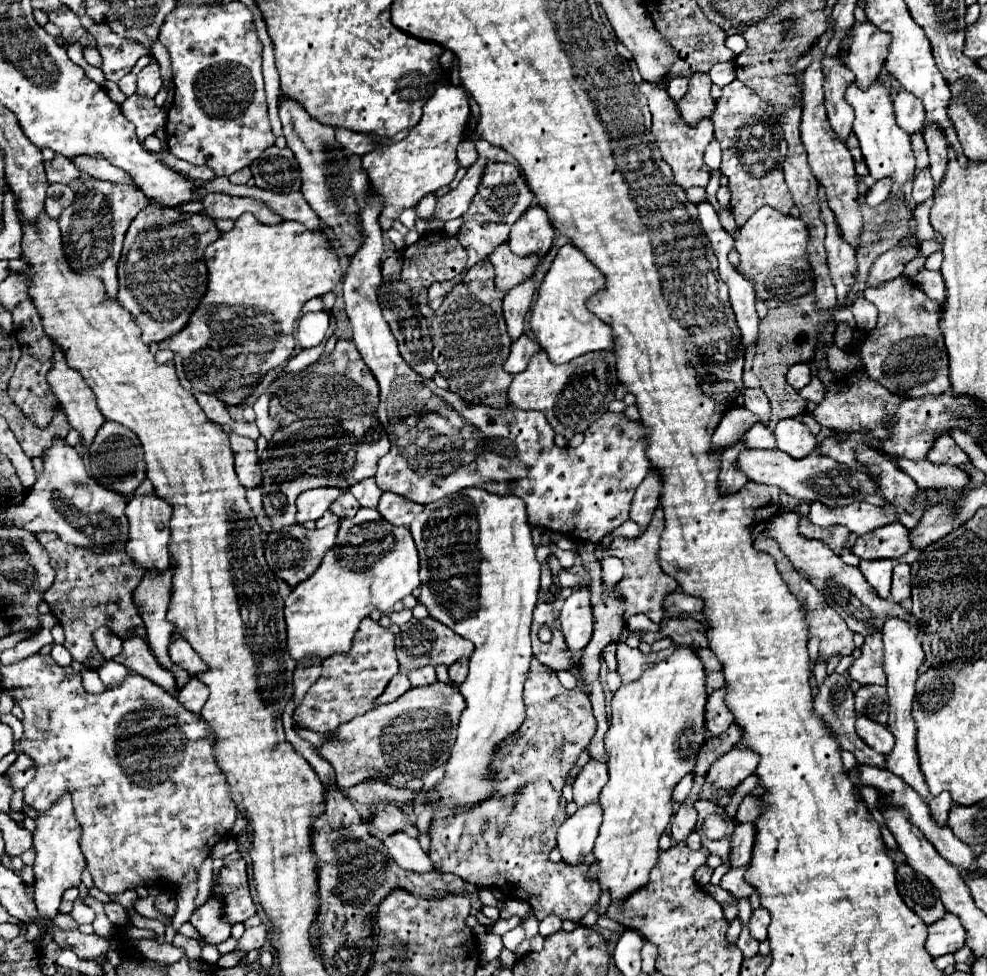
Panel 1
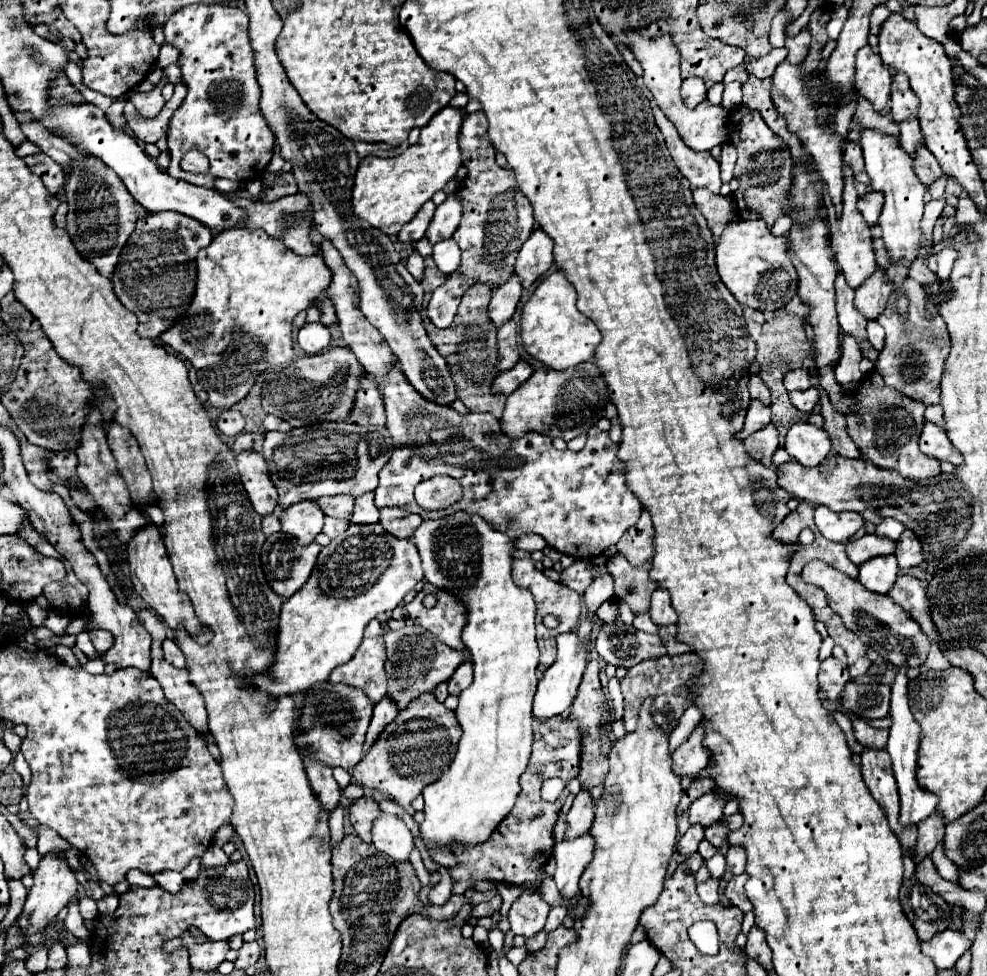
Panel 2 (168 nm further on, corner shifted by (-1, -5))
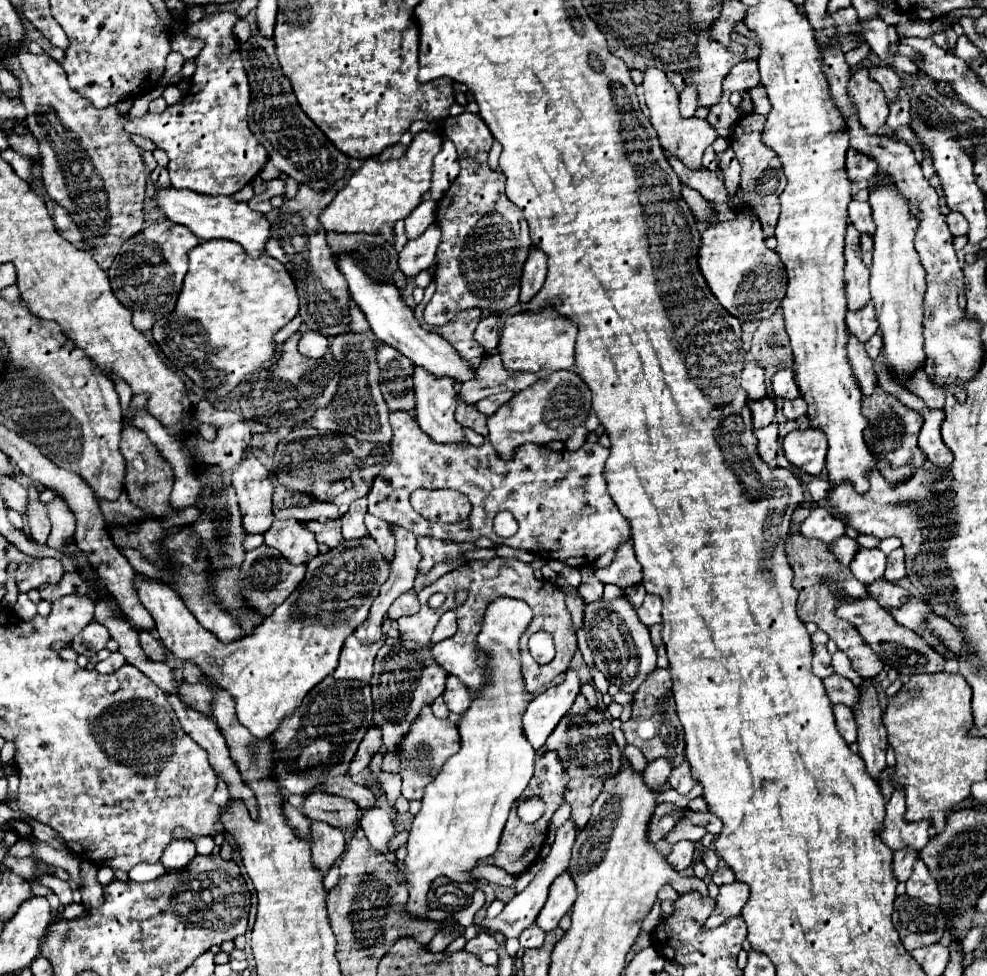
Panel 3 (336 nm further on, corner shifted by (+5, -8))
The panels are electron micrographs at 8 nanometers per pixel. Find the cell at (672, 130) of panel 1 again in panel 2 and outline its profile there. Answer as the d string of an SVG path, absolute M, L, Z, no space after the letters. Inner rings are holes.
M652 107L652 111L656 117L656 125L666 139L666 147L668 147L676 167L680 169L680 173L690 181L690 187L692 189L708 187L712 193L718 195L720 187L722 187L718 161L710 155L710 151L698 153L698 151L692 151L690 147L686 147L686 143L678 135L676 127L664 117L660 107Z

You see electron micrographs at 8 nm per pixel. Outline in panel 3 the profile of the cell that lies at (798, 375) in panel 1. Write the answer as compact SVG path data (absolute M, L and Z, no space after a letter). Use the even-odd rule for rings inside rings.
M780 370L774 374L772 378L772 390L776 396L780 398L796 398L800 396L796 378L794 378L794 370Z

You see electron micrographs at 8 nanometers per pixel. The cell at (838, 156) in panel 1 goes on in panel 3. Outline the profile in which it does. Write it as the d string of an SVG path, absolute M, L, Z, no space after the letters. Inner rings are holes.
M848 224L846 230L846 246L844 246L846 266L844 266L844 290L850 310L858 310L860 306L866 306L870 300L870 288L868 278L870 270L864 266L860 256L860 232L854 228L854 224Z

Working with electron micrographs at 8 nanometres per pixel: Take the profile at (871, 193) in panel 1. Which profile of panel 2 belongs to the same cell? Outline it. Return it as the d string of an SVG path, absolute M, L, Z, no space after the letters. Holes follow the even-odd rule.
M876 191L866 193L864 197L858 199L858 211L864 215L864 219L866 219L866 223L870 227L876 225L876 219L878 219L878 215L882 211L882 203L884 203L884 195L876 193Z

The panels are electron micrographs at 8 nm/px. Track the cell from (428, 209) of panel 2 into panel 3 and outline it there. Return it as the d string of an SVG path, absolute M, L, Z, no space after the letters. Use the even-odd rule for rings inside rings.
M428 200L428 202L422 202L406 220L406 238L412 240L412 238L418 238L420 232L424 232L432 222L436 220L436 202L434 200Z

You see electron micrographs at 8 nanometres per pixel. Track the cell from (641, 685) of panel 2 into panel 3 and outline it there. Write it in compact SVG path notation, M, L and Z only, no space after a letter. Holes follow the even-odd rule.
M656 668L646 676L640 688L632 694L632 716L628 722L622 722L622 732L628 744L634 744L642 750L648 762L666 756L674 766L684 760L684 732L676 716L676 704L672 696L672 680L668 668Z

